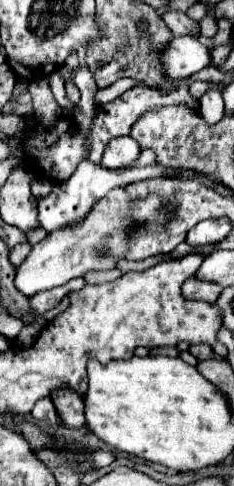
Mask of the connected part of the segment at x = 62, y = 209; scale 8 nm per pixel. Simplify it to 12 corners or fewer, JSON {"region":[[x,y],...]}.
{"region":[[84,159],[38,201],[50,233],[80,223],[112,187],[182,169],[152,163],[114,173]]}

